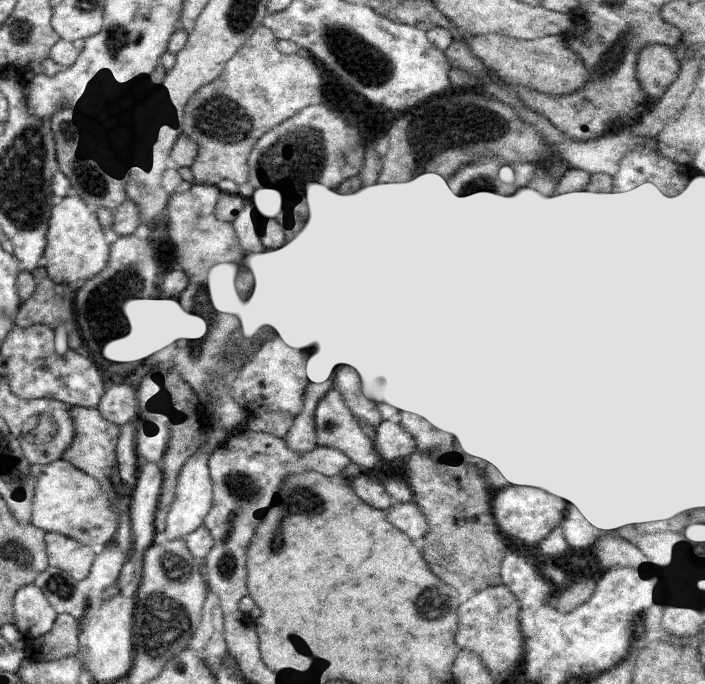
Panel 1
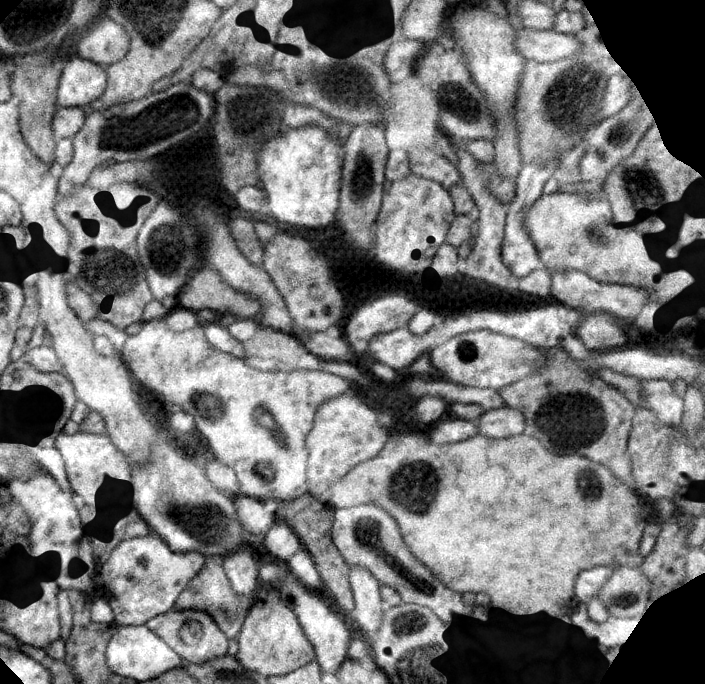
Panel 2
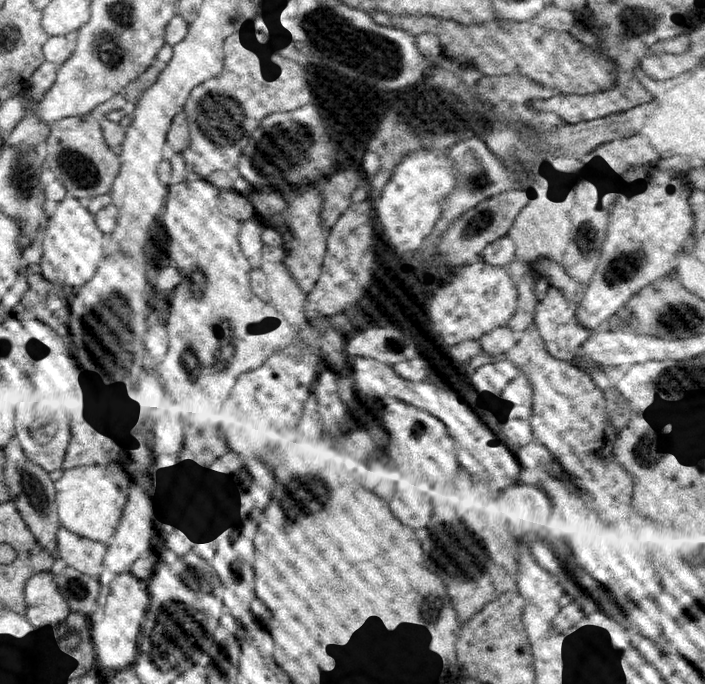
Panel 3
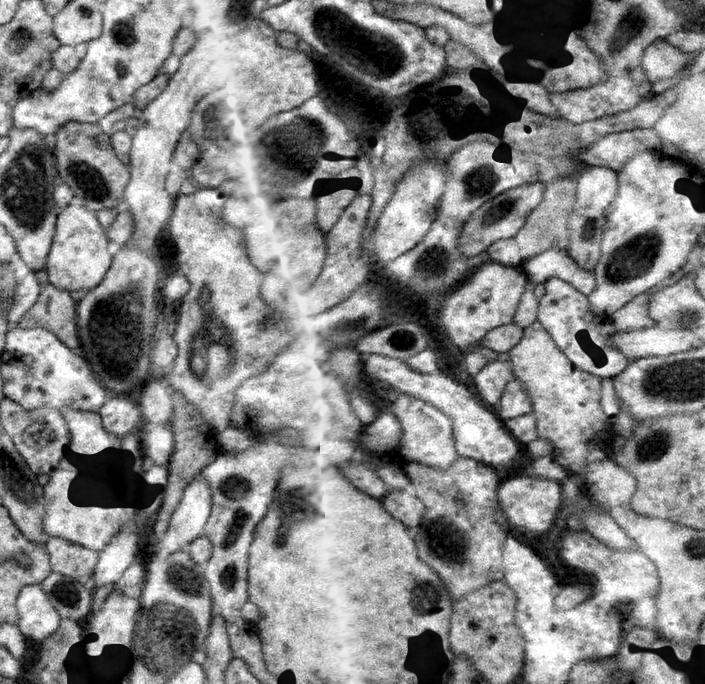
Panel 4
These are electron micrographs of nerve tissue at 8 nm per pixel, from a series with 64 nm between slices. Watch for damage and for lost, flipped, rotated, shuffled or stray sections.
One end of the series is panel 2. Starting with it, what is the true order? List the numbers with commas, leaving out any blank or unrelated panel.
2, 3, 4, 1

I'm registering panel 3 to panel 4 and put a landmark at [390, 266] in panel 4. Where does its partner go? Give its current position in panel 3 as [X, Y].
[383, 271]

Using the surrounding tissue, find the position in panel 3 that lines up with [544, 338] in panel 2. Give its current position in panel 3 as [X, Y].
[483, 473]

